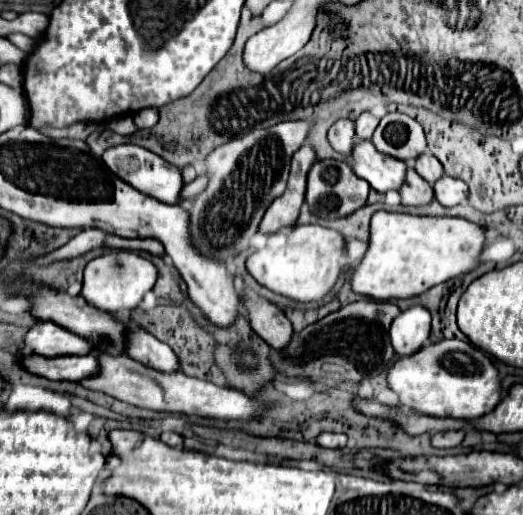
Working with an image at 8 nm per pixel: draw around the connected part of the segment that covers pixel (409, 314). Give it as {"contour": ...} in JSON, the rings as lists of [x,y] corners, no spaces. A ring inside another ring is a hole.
{"contour":[[[413,305],[401,311],[389,329],[389,337],[397,355],[411,355],[417,351],[429,337],[431,315],[425,307]]]}

